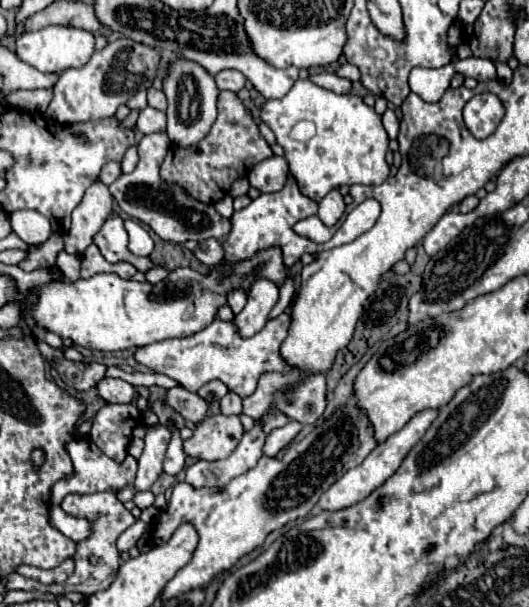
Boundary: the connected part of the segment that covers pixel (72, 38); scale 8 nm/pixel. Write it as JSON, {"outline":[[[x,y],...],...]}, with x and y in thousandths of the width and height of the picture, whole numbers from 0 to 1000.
{"outline":[[[91,43],[68,53],[45,53],[30,69],[30,89],[49,105],[76,119],[113,119],[125,112],[155,112],[178,89],[178,56],[132,46],[132,43]]]}

